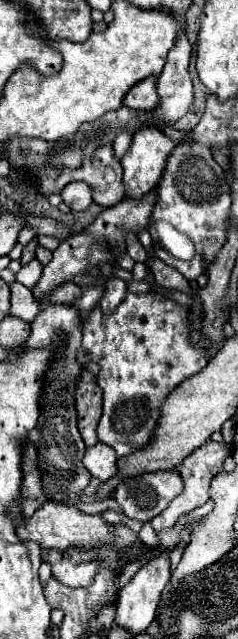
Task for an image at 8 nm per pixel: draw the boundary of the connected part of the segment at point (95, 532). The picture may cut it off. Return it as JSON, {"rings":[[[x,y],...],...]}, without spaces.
{"rings":[[[45,501],[35,511],[33,517],[25,517],[23,527],[17,527],[17,537],[27,539],[27,541],[35,541],[41,547],[55,547],[61,551],[67,547],[95,547],[95,543],[109,543],[111,541],[111,525],[107,521],[103,521],[101,515],[87,515],[71,505]]]}

